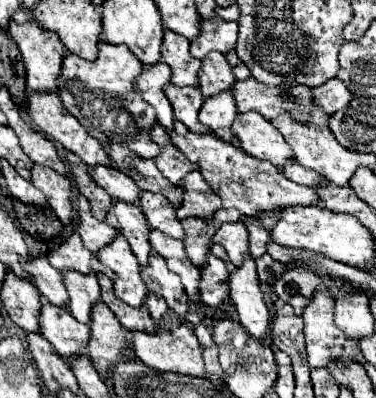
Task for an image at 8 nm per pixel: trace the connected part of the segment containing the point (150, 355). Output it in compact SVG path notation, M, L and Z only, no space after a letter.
M169 309L169 315L163 321L163 327L157 327L157 337L151 337L151 333L129 333L131 335L131 345L137 353L137 357L149 365L155 371L171 371L171 373L181 373L181 375L193 375L193 377L205 377L205 367L203 367L203 357L201 357L201 345L193 331L179 323L175 313Z

